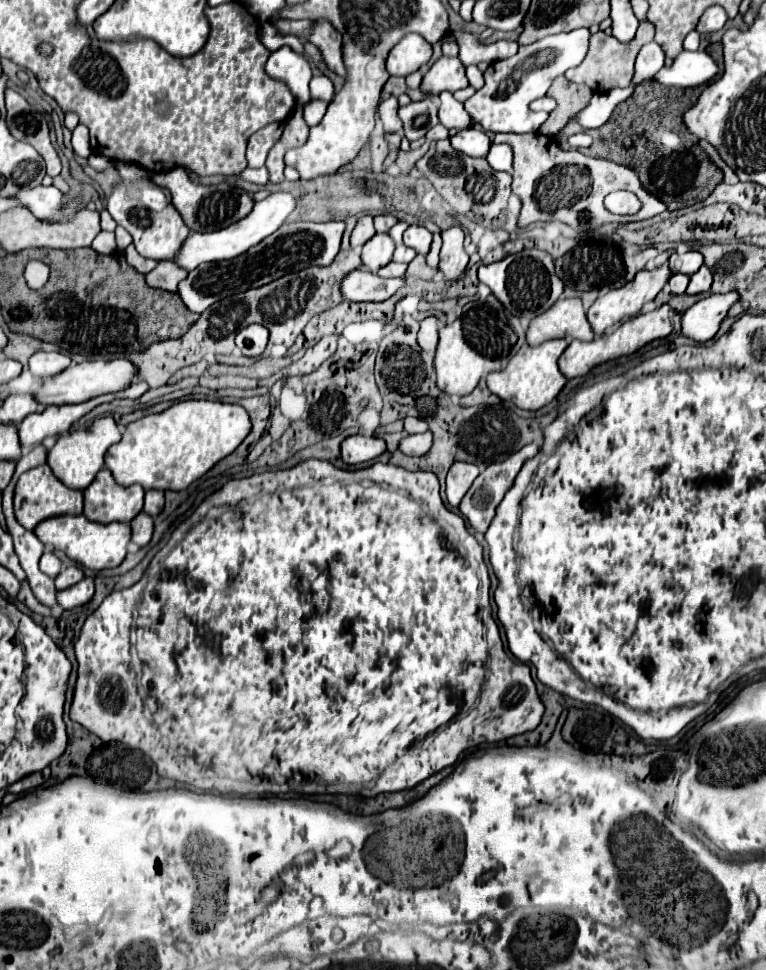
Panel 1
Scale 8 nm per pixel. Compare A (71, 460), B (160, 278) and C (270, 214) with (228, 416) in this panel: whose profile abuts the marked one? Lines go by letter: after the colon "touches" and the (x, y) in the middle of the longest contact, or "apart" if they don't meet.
A: touches (111, 445)
B: apart
C: apart

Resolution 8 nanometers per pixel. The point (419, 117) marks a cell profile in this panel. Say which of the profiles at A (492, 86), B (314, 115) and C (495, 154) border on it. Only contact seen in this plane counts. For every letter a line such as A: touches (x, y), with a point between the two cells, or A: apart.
A: apart
B: apart
C: apart

